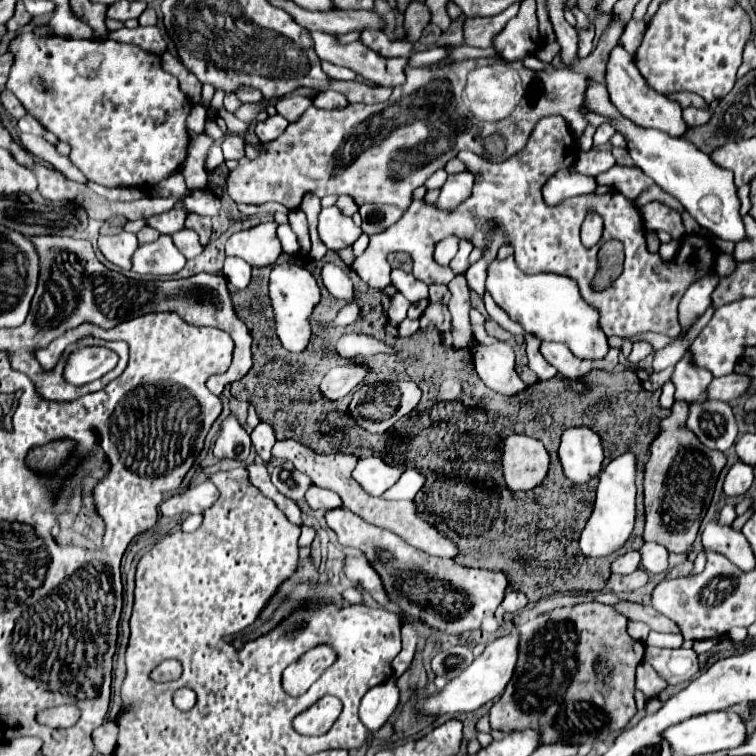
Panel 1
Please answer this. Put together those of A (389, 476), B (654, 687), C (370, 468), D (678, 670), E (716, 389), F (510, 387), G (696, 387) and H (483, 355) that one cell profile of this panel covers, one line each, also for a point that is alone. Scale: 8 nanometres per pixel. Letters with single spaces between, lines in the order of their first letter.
A C
B
D
E
F H
G

